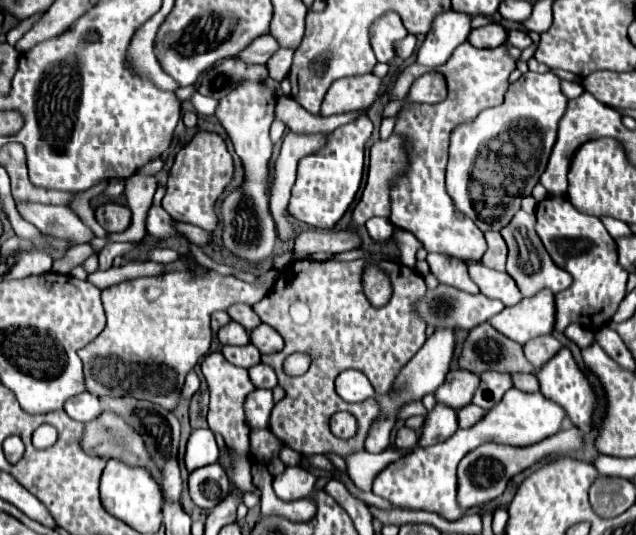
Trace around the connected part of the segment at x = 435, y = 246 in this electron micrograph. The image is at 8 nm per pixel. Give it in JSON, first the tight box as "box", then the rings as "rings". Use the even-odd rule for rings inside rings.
{"box":[388,42,516,262],"rings":[[[464,42],[452,52],[448,62],[440,68],[426,68],[414,62],[404,70],[400,70],[396,84],[390,92],[390,100],[406,100],[412,82],[418,76],[432,70],[444,75],[447,83],[448,96],[438,104],[404,102],[394,126],[394,134],[404,140],[404,146],[408,146],[406,150],[408,168],[404,170],[402,176],[392,180],[388,220],[396,228],[412,232],[428,252],[442,252],[448,256],[462,258],[466,262],[482,260],[486,252],[484,232],[468,216],[460,214],[454,208],[454,202],[446,192],[444,174],[448,162],[450,134],[454,132],[454,128],[472,122],[478,112],[496,106],[504,100],[504,94],[508,90],[508,76],[510,72],[516,70],[516,62],[510,58],[508,50],[510,50],[508,42],[490,50],[478,50],[468,42]]]}

